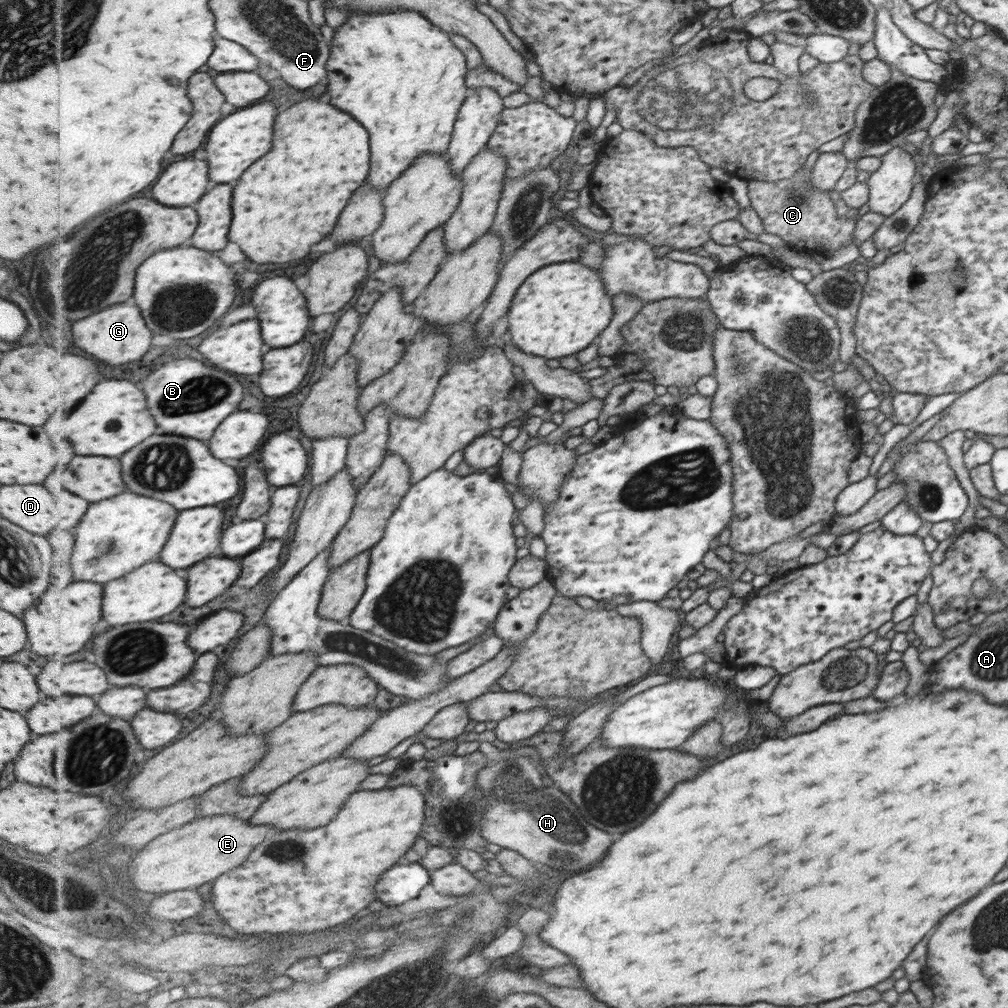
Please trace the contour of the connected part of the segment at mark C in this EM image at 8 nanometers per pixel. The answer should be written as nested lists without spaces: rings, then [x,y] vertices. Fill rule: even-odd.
[[[805,167],[793,177],[778,181],[747,181],[749,204],[761,221],[763,233],[785,241],[785,246],[801,255],[823,255],[851,245],[857,222],[854,218],[837,218],[835,194],[810,185],[810,170]]]

